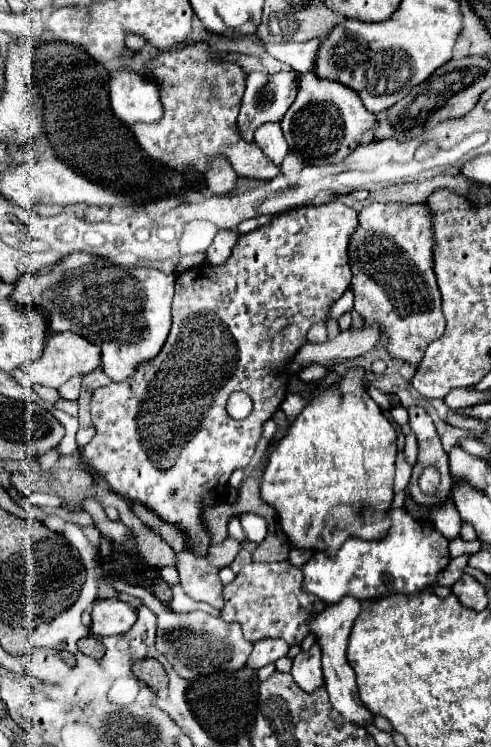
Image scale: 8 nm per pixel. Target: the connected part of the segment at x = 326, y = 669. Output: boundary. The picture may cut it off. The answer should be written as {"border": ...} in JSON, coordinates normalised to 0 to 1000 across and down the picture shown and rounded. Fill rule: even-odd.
{"border":[[[699,801],[695,806],[686,809],[670,809],[666,817],[658,817],[654,822],[637,825],[629,830],[629,838],[637,843],[637,849],[646,851],[646,859],[658,870],[658,902],[662,902],[662,921],[670,926],[670,934],[674,934],[674,942],[678,948],[711,967],[727,969],[727,972],[747,972],[747,969],[760,969],[760,961],[764,956],[743,948],[743,942],[735,940],[731,934],[731,926],[727,926],[727,916],[723,916],[723,900],[719,894],[711,892],[707,881],[703,881],[703,870],[707,870],[707,859],[711,859],[711,849],[715,849],[715,841],[719,841],[719,833],[723,827],[731,825],[735,819],[735,806],[727,806],[723,801]]]}

